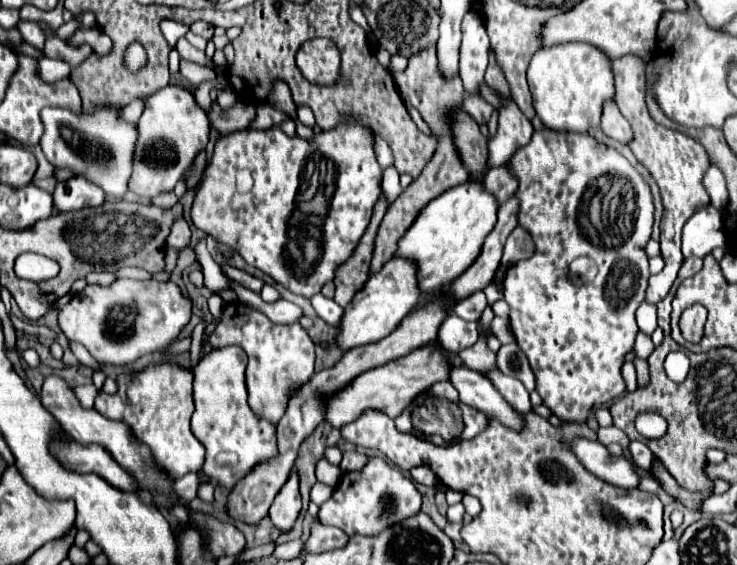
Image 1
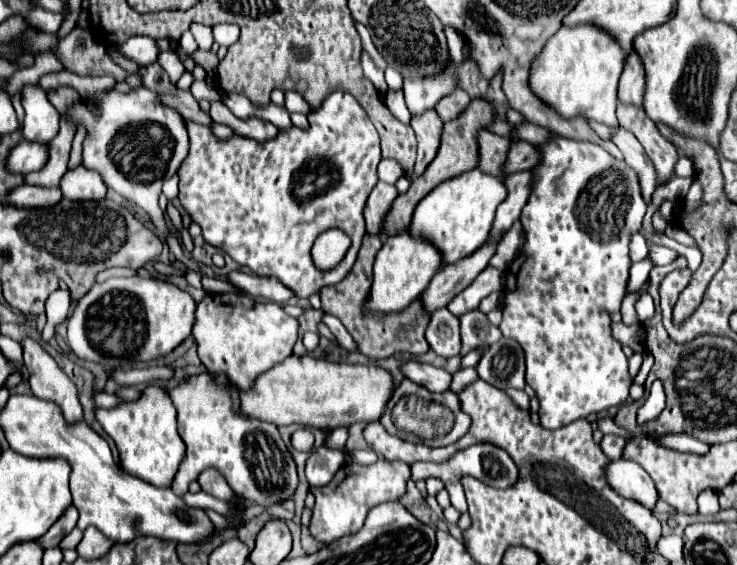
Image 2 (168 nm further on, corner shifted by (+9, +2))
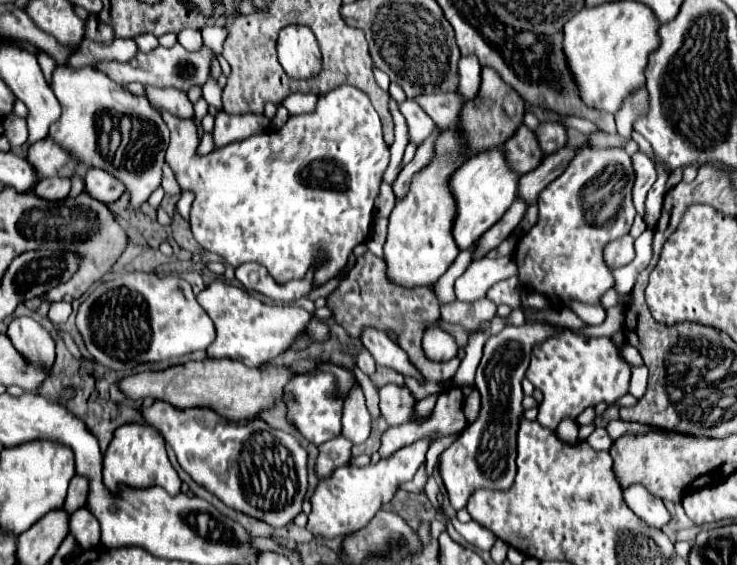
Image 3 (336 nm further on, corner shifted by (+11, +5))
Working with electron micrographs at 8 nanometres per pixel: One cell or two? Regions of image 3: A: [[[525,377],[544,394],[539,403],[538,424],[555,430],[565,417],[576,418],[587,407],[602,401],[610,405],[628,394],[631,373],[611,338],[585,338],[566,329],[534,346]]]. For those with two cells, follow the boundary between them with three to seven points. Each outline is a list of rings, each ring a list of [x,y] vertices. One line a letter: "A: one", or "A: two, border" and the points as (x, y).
A: one

